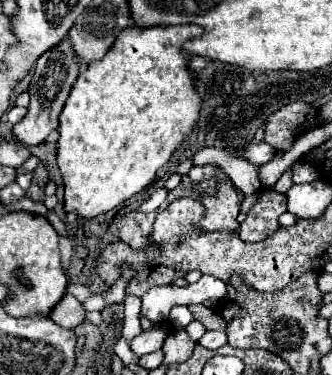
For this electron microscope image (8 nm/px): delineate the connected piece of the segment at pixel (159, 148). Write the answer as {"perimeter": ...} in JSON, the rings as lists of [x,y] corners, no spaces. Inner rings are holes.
{"perimeter":[[[171,25],[171,27],[129,27],[123,29],[117,37],[117,41],[113,43],[113,47],[105,53],[103,59],[93,61],[87,65],[87,69],[79,75],[79,79],[75,81],[71,95],[61,111],[59,117],[59,149],[57,149],[57,165],[59,171],[63,175],[63,183],[65,183],[65,211],[77,211],[81,217],[97,217],[101,213],[111,211],[113,207],[117,207],[119,203],[123,203],[125,199],[133,197],[135,193],[143,191],[145,187],[149,187],[155,181],[157,171],[171,161],[173,153],[177,153],[183,145],[185,139],[191,137],[197,121],[199,121],[199,111],[201,111],[201,97],[197,95],[197,89],[193,87],[193,71],[189,69],[189,59],[185,57],[185,51],[181,51],[183,43],[187,43],[189,39],[195,39],[197,35],[201,35],[201,27],[193,27],[193,25]]]}

